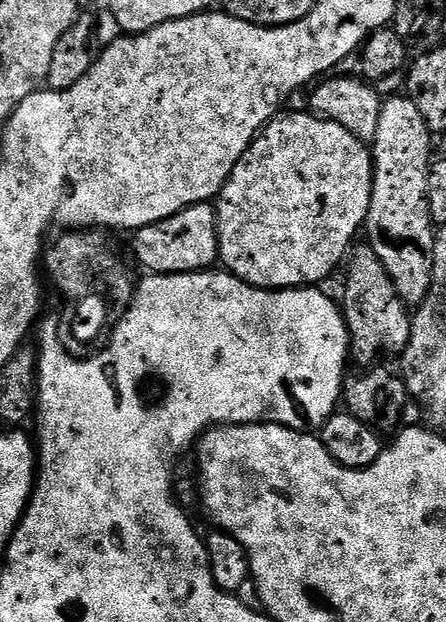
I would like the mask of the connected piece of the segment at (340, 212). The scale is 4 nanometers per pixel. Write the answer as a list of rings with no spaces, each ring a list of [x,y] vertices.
[[[310,111],[304,113],[287,113],[276,116],[267,122],[263,127],[262,133],[251,142],[245,155],[233,167],[229,179],[223,184],[217,198],[217,216],[219,219],[219,261],[224,265],[226,272],[232,273],[246,285],[255,285],[259,289],[298,289],[300,287],[315,287],[323,281],[339,265],[339,260],[348,256],[352,248],[351,240],[355,237],[355,232],[364,228],[369,203],[371,202],[371,188],[373,187],[373,175],[375,166],[373,164],[373,153],[369,148],[368,142],[357,139],[341,123],[326,121]]]

